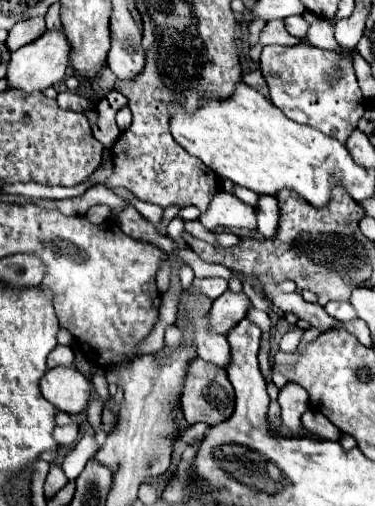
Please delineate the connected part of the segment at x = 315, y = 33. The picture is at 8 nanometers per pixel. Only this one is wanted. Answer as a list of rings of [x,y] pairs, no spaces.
[[[317,19],[311,27],[309,27],[309,35],[307,41],[311,45],[317,45],[321,49],[337,49],[335,37],[333,37],[333,27],[335,23],[331,19]]]

